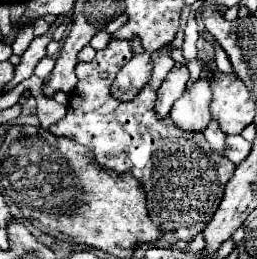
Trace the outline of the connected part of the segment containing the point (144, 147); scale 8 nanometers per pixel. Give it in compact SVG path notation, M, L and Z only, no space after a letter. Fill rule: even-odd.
M137 37L131 41L113 39L107 49L97 51L93 61L77 65L75 71L79 83L71 93L67 115L51 125L49 133L89 147L99 165L117 173L131 173L143 185L151 219L159 223L163 231L171 231L187 241L199 235L205 221L213 217L213 209L221 203L225 183L233 175L235 165L227 157L215 153L201 133L185 133L171 121L171 117L157 117L157 89L175 65L169 55L171 49L171 45L165 45L153 51L153 79L133 101L121 103L111 95L115 73L119 71L119 65L125 65L133 55L139 55L145 49ZM101 71L107 71L109 77L103 79Z

